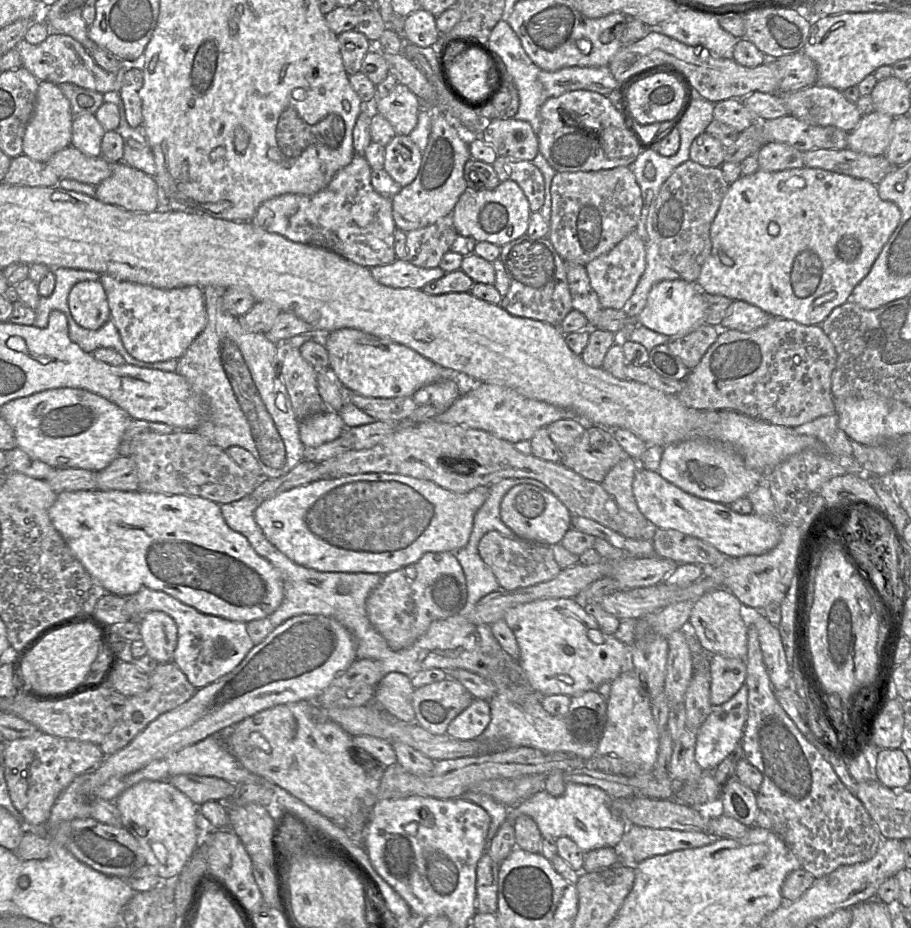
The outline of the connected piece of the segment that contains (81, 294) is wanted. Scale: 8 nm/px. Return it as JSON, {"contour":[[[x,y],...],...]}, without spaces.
{"contour":[[[99,280],[76,283],[69,292],[68,306],[74,321],[85,329],[97,330],[109,320],[110,309]]]}

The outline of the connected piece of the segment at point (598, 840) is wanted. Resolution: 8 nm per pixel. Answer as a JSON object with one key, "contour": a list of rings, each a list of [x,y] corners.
{"contour":[[[568,782],[561,796],[554,797],[543,788],[510,808],[507,820],[513,824],[519,815],[528,815],[536,822],[543,838],[557,839],[566,836],[586,854],[602,847],[615,848],[624,836],[629,824],[612,810],[611,800],[612,798],[597,786]]]}

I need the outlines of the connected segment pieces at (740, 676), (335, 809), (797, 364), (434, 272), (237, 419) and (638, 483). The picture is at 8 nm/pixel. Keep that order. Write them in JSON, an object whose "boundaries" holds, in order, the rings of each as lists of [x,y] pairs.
{"boundaries":[[[[713,654],[709,656],[709,670],[710,702],[714,707],[729,701],[745,683],[744,660]]],[[[316,702],[279,704],[223,731],[227,749],[245,769],[285,789],[343,828],[350,838],[364,839],[385,767],[376,761],[367,767],[360,757],[357,760],[357,755],[370,755],[360,749],[353,752],[353,737],[327,719]]],[[[772,318],[765,326],[750,332],[741,332],[732,329],[720,330],[717,340],[709,347],[699,364],[689,371],[684,379],[684,387],[677,396],[686,406],[697,410],[732,410],[755,419],[761,419],[772,424],[793,428],[810,422],[818,417],[835,413],[834,397],[831,390],[831,375],[835,369],[836,362],[837,353],[835,347],[821,328],[821,325],[804,325],[784,318]]],[[[398,258],[391,264],[371,267],[370,271],[373,278],[382,285],[414,289],[423,289],[427,283],[446,274],[440,267],[421,268]]],[[[217,286],[203,288],[207,324],[178,359],[176,373],[188,381],[207,405],[206,418],[195,431],[223,450],[233,446],[246,449],[257,460],[263,479],[278,478],[304,460],[305,447],[299,437],[299,421],[294,414],[285,384],[280,378],[280,367],[276,359],[277,345],[265,333],[249,333],[243,329],[240,318],[231,315],[223,307],[224,290]]],[[[638,467],[632,484],[636,504],[643,516],[661,529],[673,529],[698,538],[731,557],[761,555],[778,545],[780,519],[764,518],[751,513],[738,514],[728,505],[691,495],[665,480],[658,472]]]]}

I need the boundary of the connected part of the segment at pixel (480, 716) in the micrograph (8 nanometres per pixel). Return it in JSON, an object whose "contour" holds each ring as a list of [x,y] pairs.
{"contour":[[[474,698],[471,704],[450,722],[446,734],[457,740],[478,739],[490,720],[489,702]]]}

